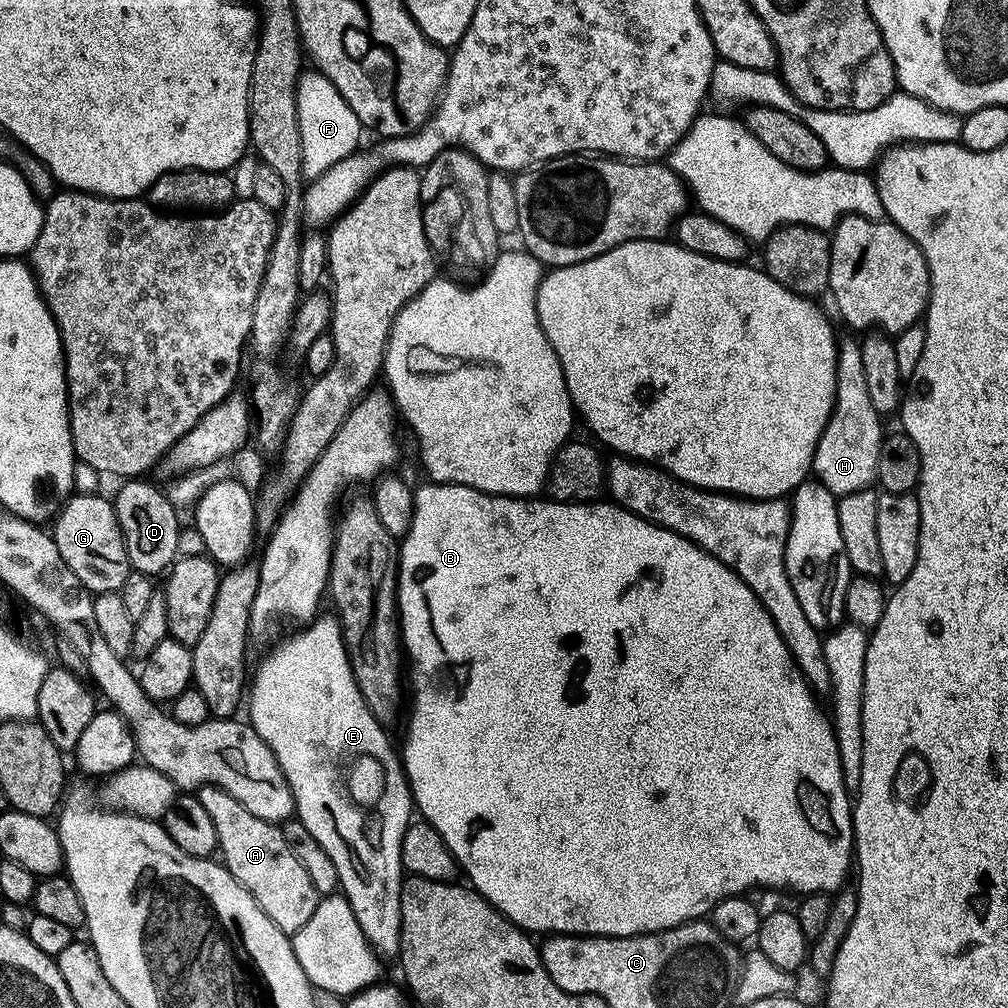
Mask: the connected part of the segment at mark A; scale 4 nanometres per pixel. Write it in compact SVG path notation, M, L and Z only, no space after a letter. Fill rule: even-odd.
M214 784L199 789L198 798L214 822L218 852L224 855L222 863L228 873L256 899L274 926L289 934L302 930L310 914L314 914L318 894L314 882L310 882L310 874L306 874L302 862L294 858L294 850L290 850L283 831L269 820L250 814L246 806Z

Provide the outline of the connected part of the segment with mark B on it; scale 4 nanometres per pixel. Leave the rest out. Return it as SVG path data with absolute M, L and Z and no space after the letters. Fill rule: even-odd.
M462 484L428 487L432 488L424 488L415 493L412 524L398 548L398 619L402 648L410 661L410 668L412 664L412 680L416 683L416 693L412 696L412 713L408 716L408 733L404 736L402 763L419 815L421 812L424 815L421 817L430 826L434 826L434 830L438 830L444 845L455 858L459 871L468 875L467 883L476 889L479 896L489 900L511 924L518 925L529 934L544 932L543 934L558 936L646 936L707 917L715 904L728 896L747 893L747 888L793 888L799 894L835 894L845 887L844 879L847 878L848 871L851 873L854 868L854 804L842 778L836 733L832 730L829 717L820 713L808 681L794 667L792 653L784 644L784 637L776 629L771 614L764 609L763 602L752 593L750 586L746 586L746 582L738 578L736 572L727 568L721 560L714 559L709 552L703 552L692 540L612 502L561 502L559 499L491 496L488 492L479 492Z

